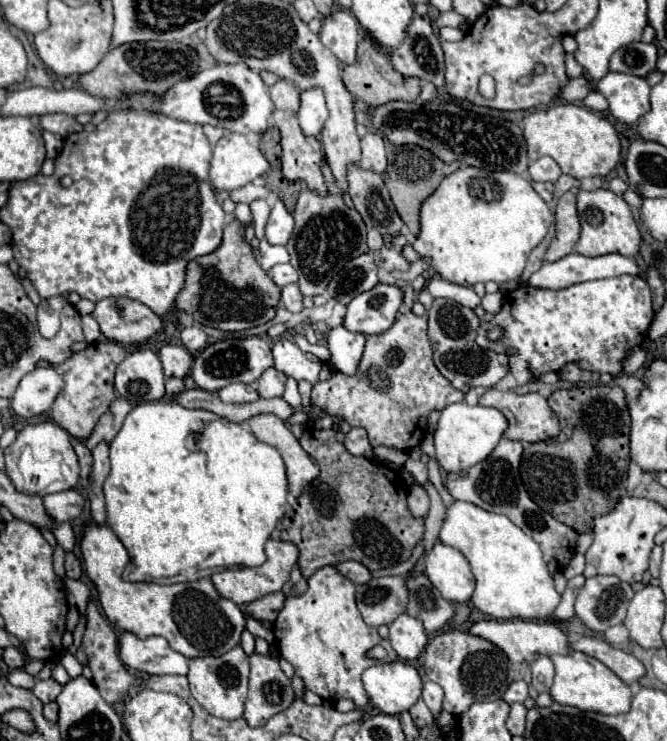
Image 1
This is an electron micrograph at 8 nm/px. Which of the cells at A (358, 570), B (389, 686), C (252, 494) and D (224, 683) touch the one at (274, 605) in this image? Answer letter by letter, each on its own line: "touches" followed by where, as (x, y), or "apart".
A: apart
B: apart
C: apart
D: apart

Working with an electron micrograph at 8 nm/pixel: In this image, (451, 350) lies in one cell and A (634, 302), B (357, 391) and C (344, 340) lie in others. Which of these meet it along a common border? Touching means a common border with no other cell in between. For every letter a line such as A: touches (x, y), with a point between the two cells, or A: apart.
A: touches (490, 349)
B: touches (434, 362)
C: apart

